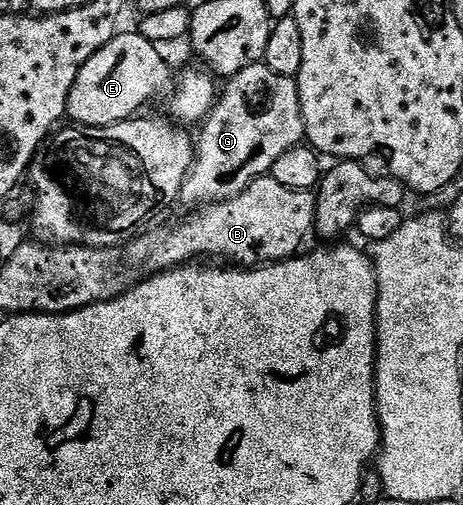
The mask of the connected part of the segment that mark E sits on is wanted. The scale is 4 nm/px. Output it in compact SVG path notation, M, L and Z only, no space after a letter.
M118 32L87 63L77 70L77 78L69 92L67 117L78 125L114 125L140 114L152 97L157 97L169 85L169 65L154 42L140 32Z

